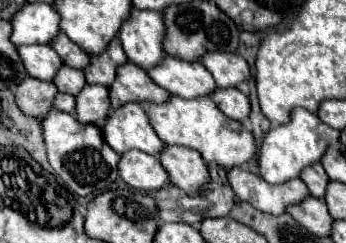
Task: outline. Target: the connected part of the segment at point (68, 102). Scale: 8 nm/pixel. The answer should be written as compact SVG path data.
M58 93L56 97L56 107L64 113L76 113L76 97L74 95L68 95L68 93Z

